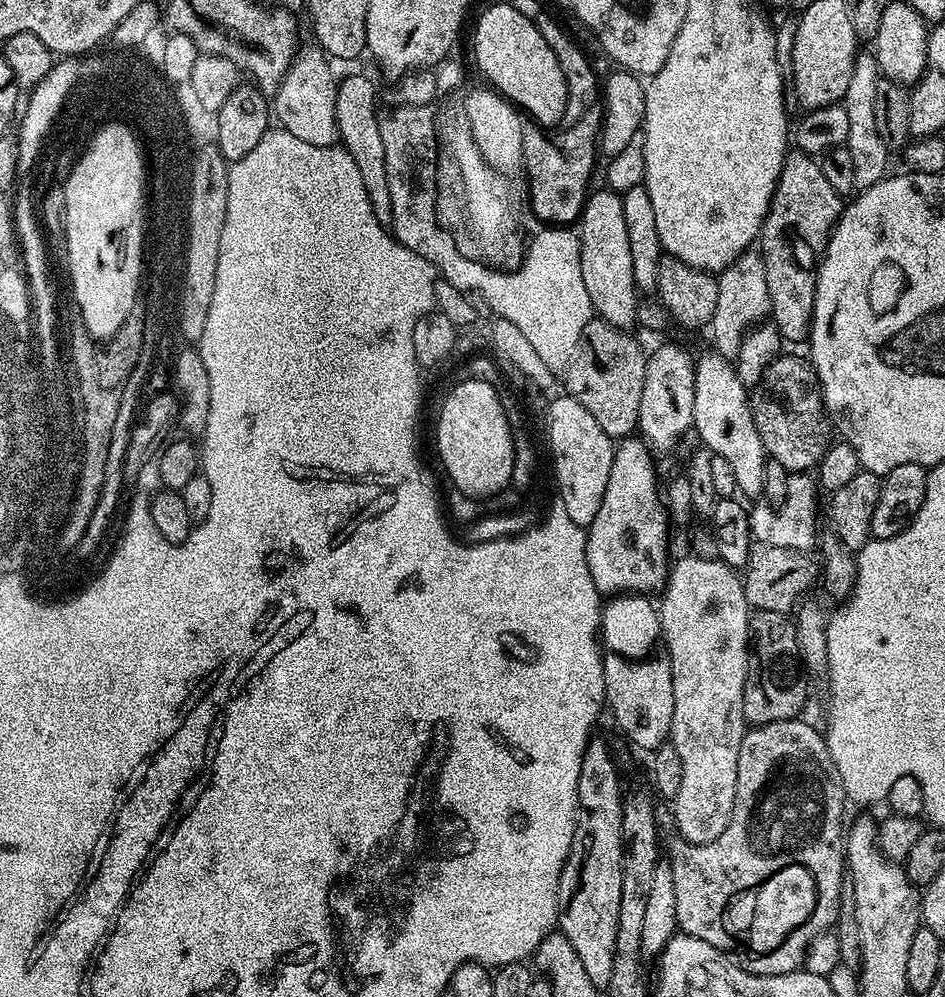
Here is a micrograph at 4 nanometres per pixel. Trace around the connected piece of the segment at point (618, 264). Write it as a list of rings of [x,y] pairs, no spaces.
[[[593,191],[589,195],[578,221],[582,277],[593,313],[616,328],[628,330],[633,327],[632,323],[637,323],[642,300],[634,282],[630,238],[626,234],[626,217],[622,215],[621,193],[603,191]]]

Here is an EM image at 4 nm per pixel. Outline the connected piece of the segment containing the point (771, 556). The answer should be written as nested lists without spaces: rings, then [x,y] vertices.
[[[753,543],[746,566],[742,569],[744,593],[749,609],[758,612],[791,613],[805,599],[804,591],[815,580],[817,583],[818,564],[815,559],[812,561],[810,557],[812,556],[803,551]]]

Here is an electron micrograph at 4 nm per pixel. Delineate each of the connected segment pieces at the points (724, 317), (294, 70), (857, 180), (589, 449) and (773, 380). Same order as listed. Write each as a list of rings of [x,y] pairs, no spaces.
[[[759,251],[743,252],[731,266],[718,276],[718,303],[714,305],[714,318],[710,325],[711,347],[726,359],[735,361],[745,336],[757,324],[769,319],[770,290],[766,290],[766,266]]]
[[[319,46],[311,47],[299,49],[290,70],[282,78],[276,95],[271,97],[270,108],[274,113],[275,123],[285,132],[294,134],[294,138],[302,138],[302,142],[310,142],[310,146],[331,148],[340,139],[336,121],[338,76],[332,73],[333,65],[324,49]]]
[[[868,50],[859,51],[855,58],[854,70],[851,71],[850,83],[842,101],[846,116],[849,119],[849,133],[844,147],[849,150],[854,167],[854,189],[861,192],[877,184],[887,173],[888,152],[887,141],[881,136],[875,117],[875,95],[877,82],[880,79],[880,68],[877,66],[875,53]]]
[[[560,394],[557,400],[548,404],[548,444],[552,447],[552,468],[556,471],[556,488],[560,491],[559,507],[564,508],[580,528],[587,529],[602,507],[602,494],[606,494],[606,482],[610,478],[610,466],[616,453],[613,437],[608,436],[606,430],[598,426],[598,422],[594,422],[590,410],[586,410],[582,402],[578,402],[573,396]]]
[[[781,354],[768,367],[762,382],[750,392],[754,414],[754,426],[762,438],[765,453],[771,459],[782,462],[791,473],[811,473],[833,443],[834,428],[824,411],[824,399],[820,393],[820,379],[807,359]]]

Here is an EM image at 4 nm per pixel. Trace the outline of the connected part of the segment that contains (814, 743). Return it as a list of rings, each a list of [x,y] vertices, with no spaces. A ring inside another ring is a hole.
[[[804,718],[794,720],[779,720],[778,722],[770,722],[769,724],[758,724],[749,727],[742,738],[742,750],[738,750],[738,786],[734,790],[734,810],[730,814],[730,826],[726,826],[726,830],[722,830],[722,834],[718,834],[718,838],[714,838],[714,842],[706,842],[705,844],[691,844],[679,838],[673,838],[666,844],[666,863],[670,866],[670,874],[674,878],[674,906],[676,907],[676,927],[683,935],[693,936],[694,938],[702,938],[702,942],[706,942],[706,934],[708,934],[708,942],[712,938],[712,904],[708,906],[710,900],[714,900],[714,892],[712,892],[712,874],[722,874],[722,870],[728,870],[728,866],[732,868],[734,862],[756,862],[756,874],[768,874],[768,870],[772,870],[770,874],[774,874],[776,870],[780,870],[780,874],[784,876],[782,880],[786,880],[786,890],[780,890],[780,894],[784,892],[784,900],[776,898],[776,906],[778,910],[770,910],[772,914],[778,914],[776,920],[774,916],[762,916],[762,910],[754,906],[754,922],[756,926],[746,926],[746,934],[744,936],[734,936],[728,944],[722,946],[722,952],[727,952],[733,957],[738,958],[738,948],[744,948],[746,952],[752,952],[752,962],[754,956],[758,956],[758,952],[762,954],[762,958],[772,958],[776,954],[780,954],[780,946],[784,944],[794,944],[788,942],[794,934],[800,936],[800,944],[794,944],[794,966],[792,964],[756,964],[760,966],[760,976],[773,976],[774,974],[786,974],[787,972],[797,971],[804,963],[804,955],[810,946],[810,942],[814,942],[814,938],[818,938],[818,934],[829,931],[835,925],[836,916],[839,914],[839,891],[842,890],[842,882],[846,877],[846,820],[844,824],[844,804],[846,805],[846,797],[844,795],[844,787],[840,781],[838,770],[834,766],[834,758],[828,749],[828,742],[823,731],[820,732],[812,724],[807,724]],[[794,860],[806,860],[806,868],[804,866],[796,866]]]

